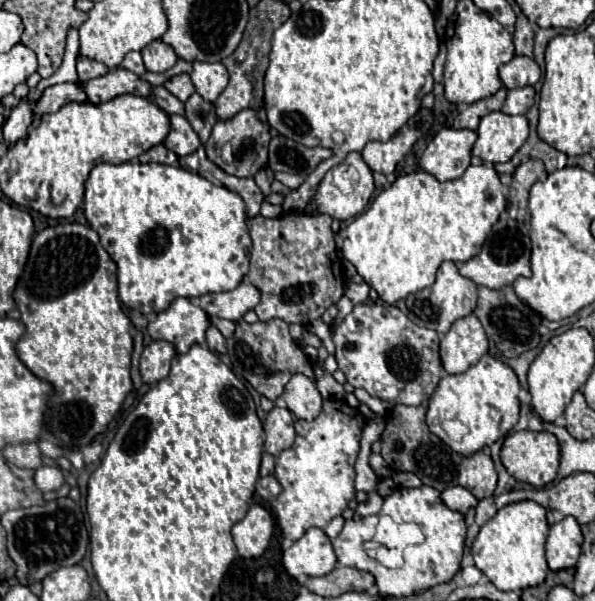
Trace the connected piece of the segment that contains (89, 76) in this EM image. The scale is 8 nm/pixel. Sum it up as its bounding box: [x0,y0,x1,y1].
[77,58,109,82]

